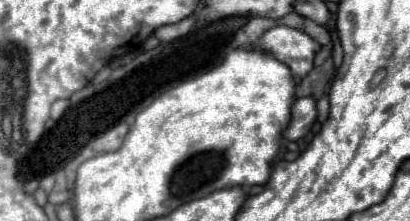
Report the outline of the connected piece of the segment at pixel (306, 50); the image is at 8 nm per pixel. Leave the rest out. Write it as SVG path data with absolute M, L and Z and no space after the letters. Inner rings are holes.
M282 25L266 31L258 47L286 63L296 79L302 79L314 67L314 57L320 51L320 43L316 43L310 35Z

